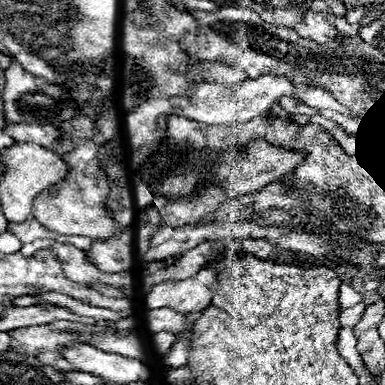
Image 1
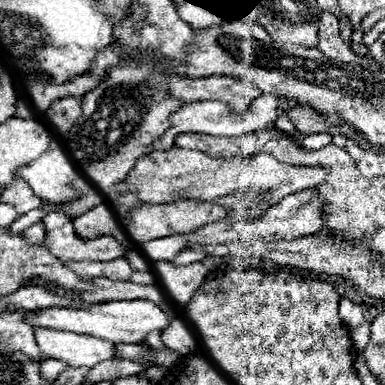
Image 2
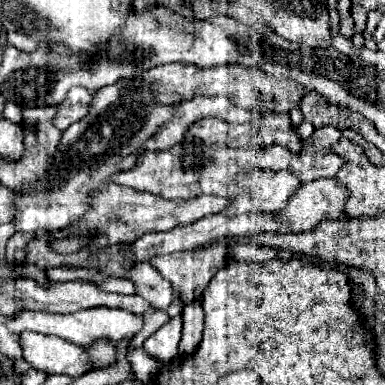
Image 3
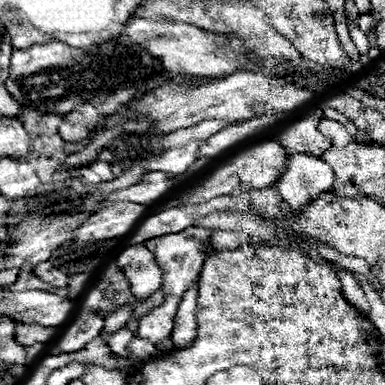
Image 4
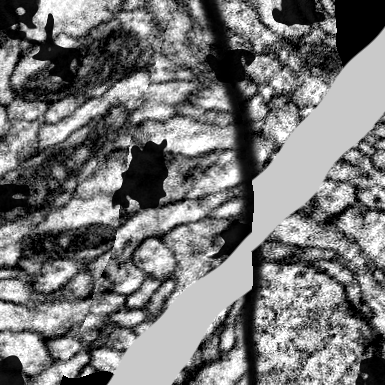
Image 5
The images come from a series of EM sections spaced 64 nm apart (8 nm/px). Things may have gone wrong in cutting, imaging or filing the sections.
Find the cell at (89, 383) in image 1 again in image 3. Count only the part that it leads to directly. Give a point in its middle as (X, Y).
(33, 379)

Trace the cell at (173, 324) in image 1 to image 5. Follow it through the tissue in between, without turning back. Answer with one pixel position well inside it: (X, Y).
(151, 255)

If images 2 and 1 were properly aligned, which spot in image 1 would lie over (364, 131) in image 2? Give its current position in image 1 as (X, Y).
(347, 109)

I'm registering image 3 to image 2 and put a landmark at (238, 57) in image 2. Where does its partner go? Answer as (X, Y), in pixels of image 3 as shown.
(244, 53)

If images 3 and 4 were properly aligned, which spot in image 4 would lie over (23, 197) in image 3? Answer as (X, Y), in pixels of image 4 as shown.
(36, 214)

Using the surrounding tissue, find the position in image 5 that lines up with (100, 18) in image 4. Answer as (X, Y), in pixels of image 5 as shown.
(102, 10)

